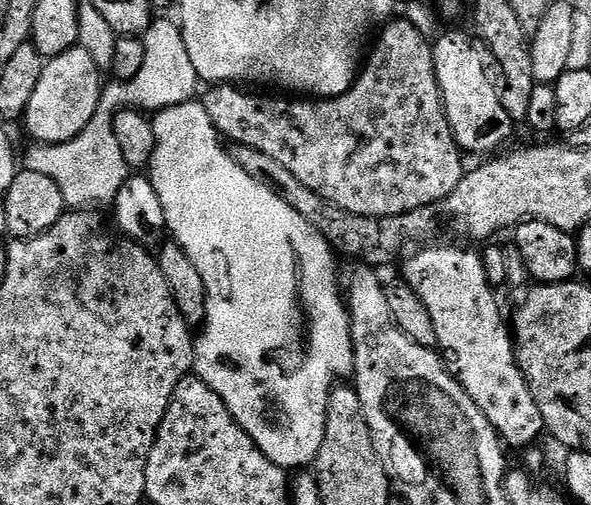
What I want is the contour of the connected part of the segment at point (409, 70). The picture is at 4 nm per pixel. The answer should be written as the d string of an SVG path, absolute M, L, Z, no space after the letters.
M398 17L393 21L387 22L385 26L381 28L382 36L378 39L378 44L374 47L374 52L370 55L370 60L366 63L366 68L362 71L362 76L359 79L355 78L349 89L346 90L343 95L337 95L335 99L323 99L321 97L283 97L278 93L270 93L274 95L253 95L253 90L243 89L238 85L214 85L209 88L210 91L206 95L206 102L204 102L205 111L208 113L208 117L212 121L212 125L219 133L219 136L225 137L227 140L230 138L229 142L231 144L239 143L240 145L252 145L252 149L260 149L260 153L268 153L268 157L273 157L274 160L280 161L280 165L284 165L288 168L290 172L292 172L296 178L300 181L300 185L308 185L308 189L312 189L312 193L320 193L320 197L324 197L328 200L329 203L332 204L333 207L339 207L340 209L344 209L348 213L356 213L360 217L376 217L379 219L380 217L396 217L397 215L403 215L404 213L408 213L409 211L415 211L416 209L420 209L421 207L425 207L427 209L441 204L443 199L449 197L456 188L460 185L460 181L462 180L462 176L464 174L464 166L462 167L462 158L464 158L463 152L460 150L458 142L454 139L454 134L452 133L452 129L450 128L450 122L448 121L448 117L446 116L446 106L442 104L442 94L440 93L440 85L438 84L438 78L436 77L436 65L434 64L434 48L432 46L431 40L428 38L427 32L421 31L420 29L416 29L416 25L410 23L410 20L405 17Z

